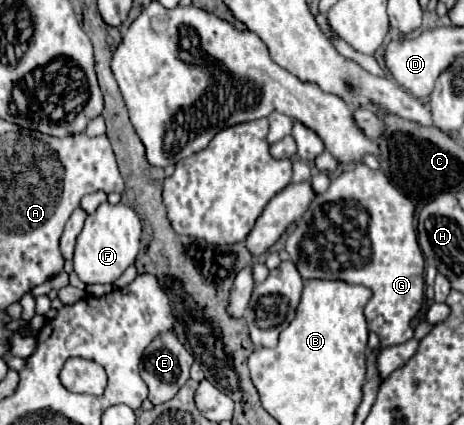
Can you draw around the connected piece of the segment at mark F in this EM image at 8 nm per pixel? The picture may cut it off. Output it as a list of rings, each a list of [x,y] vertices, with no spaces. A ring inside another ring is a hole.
[[[103,202],[93,214],[87,216],[83,232],[75,246],[75,272],[85,284],[113,284],[137,258],[141,242],[141,222],[133,208],[125,204]]]

